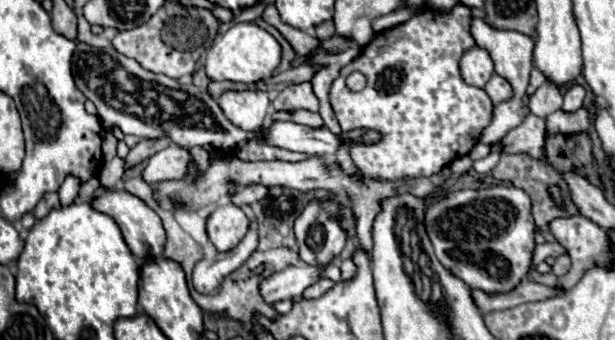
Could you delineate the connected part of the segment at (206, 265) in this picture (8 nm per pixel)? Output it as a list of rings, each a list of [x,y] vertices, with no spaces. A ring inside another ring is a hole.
[[[252,218],[248,234],[242,238],[242,242],[236,248],[228,252],[218,252],[210,260],[204,258],[196,262],[192,272],[194,290],[200,294],[210,294],[214,288],[218,288],[224,282],[228,274],[238,270],[256,248],[258,248],[258,226],[256,226],[256,218]]]

